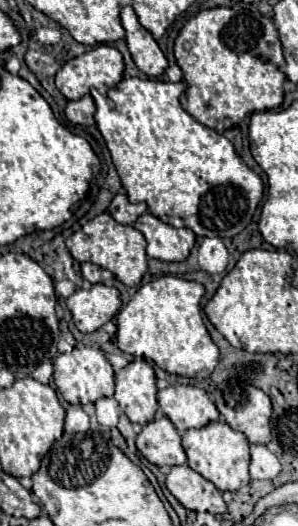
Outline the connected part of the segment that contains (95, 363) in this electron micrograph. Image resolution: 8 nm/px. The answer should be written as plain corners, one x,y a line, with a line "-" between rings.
75,346
73,352
59,354
53,362
53,378
57,384
57,390
63,394
63,398
69,404
91,404
103,396
113,396
115,382
113,382
113,366
109,364
107,356
99,348
91,346

